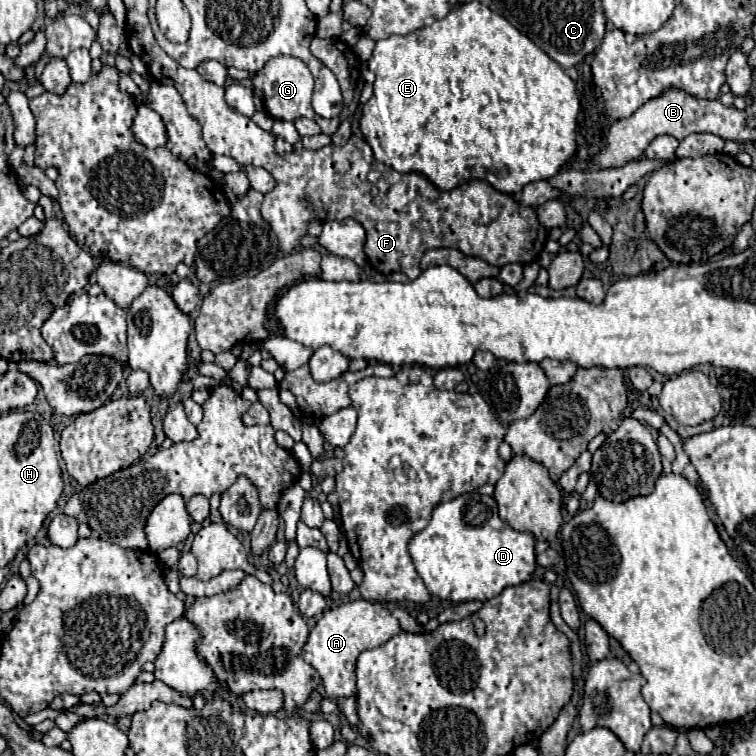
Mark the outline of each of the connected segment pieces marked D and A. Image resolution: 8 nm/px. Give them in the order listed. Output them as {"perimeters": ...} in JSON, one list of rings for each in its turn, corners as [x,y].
{"perimeters":[[[[470,492],[438,504],[430,524],[410,538],[408,552],[432,596],[452,602],[486,602],[504,588],[522,584],[530,578],[536,568],[534,542],[536,538],[532,532],[514,530],[498,516],[492,496]]],[[[354,600],[338,608],[326,610],[322,614],[322,618],[316,622],[316,626],[310,632],[310,638],[302,650],[302,656],[322,676],[328,698],[346,698],[356,694],[354,668],[356,668],[358,654],[368,648],[376,648],[384,644],[398,632],[400,632],[398,620],[382,604],[368,602],[368,600]]]]}

